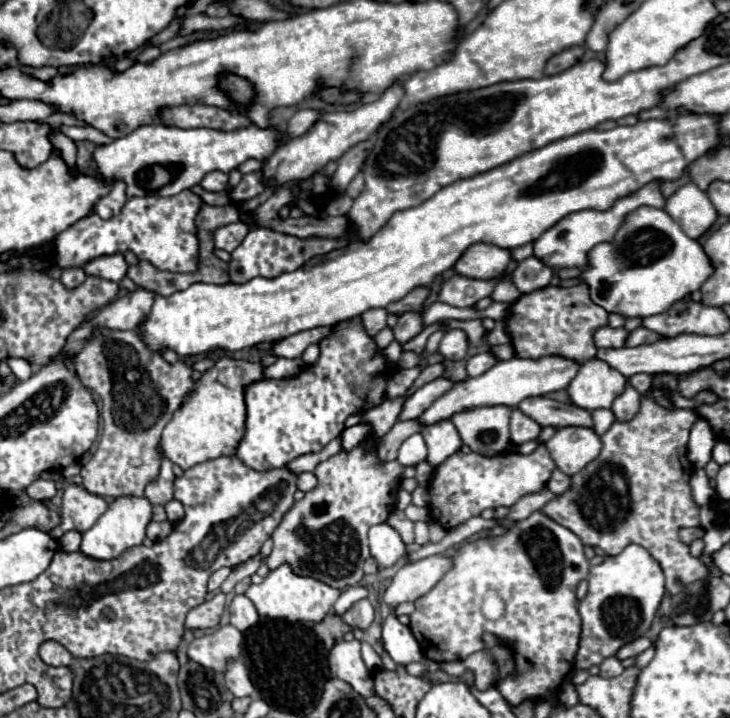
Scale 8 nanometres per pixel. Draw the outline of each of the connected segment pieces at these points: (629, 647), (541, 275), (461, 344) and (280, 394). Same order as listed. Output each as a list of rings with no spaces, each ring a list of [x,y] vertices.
[[[638,637],[626,645],[622,645],[622,649],[618,649],[616,657],[622,661],[622,659],[628,659],[628,657],[638,657],[642,651],[646,651],[648,647],[652,645],[652,641],[648,637]]]
[[[528,257],[518,263],[516,271],[512,273],[512,283],[518,287],[520,293],[530,293],[546,287],[552,275],[554,275],[554,269],[538,261],[538,257]]]
[[[450,329],[444,333],[444,339],[440,341],[440,349],[438,349],[444,359],[450,361],[460,361],[466,357],[468,353],[468,337],[464,331],[460,329]]]
[[[350,319],[334,325],[328,337],[320,343],[320,357],[314,365],[306,367],[300,375],[274,381],[262,379],[246,387],[246,433],[238,445],[236,455],[256,471],[268,471],[274,467],[284,467],[288,461],[304,455],[304,453],[320,453],[334,437],[338,437],[344,429],[344,423],[350,415],[364,413],[372,407],[378,407],[386,395],[386,377],[392,373],[392,367],[386,363],[384,351],[376,345],[374,337],[370,337],[360,319]]]

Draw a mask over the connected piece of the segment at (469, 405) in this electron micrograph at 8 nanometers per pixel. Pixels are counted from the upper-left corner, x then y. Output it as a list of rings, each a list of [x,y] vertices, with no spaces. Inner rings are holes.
[[[512,357],[510,361],[498,361],[498,365],[494,365],[486,373],[478,377],[466,377],[464,381],[454,383],[454,387],[448,393],[444,393],[430,409],[426,409],[420,415],[420,421],[424,425],[432,425],[442,419],[450,419],[458,411],[474,409],[474,407],[490,407],[490,405],[516,407],[526,397],[546,395],[552,391],[566,389],[576,373],[578,373],[578,363],[562,359],[562,357],[542,357],[538,361]]]

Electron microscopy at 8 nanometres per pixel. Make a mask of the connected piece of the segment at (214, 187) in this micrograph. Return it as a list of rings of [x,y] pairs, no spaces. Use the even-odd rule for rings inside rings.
[[[210,171],[204,179],[202,179],[202,189],[206,191],[224,191],[228,189],[228,173],[222,171]]]

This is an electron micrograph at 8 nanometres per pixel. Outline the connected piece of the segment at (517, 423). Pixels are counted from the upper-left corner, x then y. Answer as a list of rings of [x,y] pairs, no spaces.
[[[520,409],[512,411],[512,417],[510,417],[510,441],[514,445],[538,439],[540,431],[542,431],[542,427],[536,421],[532,421],[530,417],[526,417]]]

